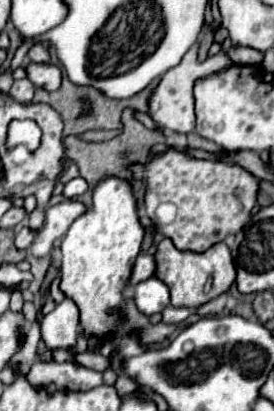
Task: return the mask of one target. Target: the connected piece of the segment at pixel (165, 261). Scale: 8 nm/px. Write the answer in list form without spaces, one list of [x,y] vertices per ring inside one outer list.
[[[163,237],[157,245],[155,259],[157,259],[157,277],[169,287],[173,307],[197,309],[203,303],[229,291],[229,287],[235,281],[233,257],[223,241],[211,245],[203,253],[195,253],[195,251],[179,251],[169,237]]]

